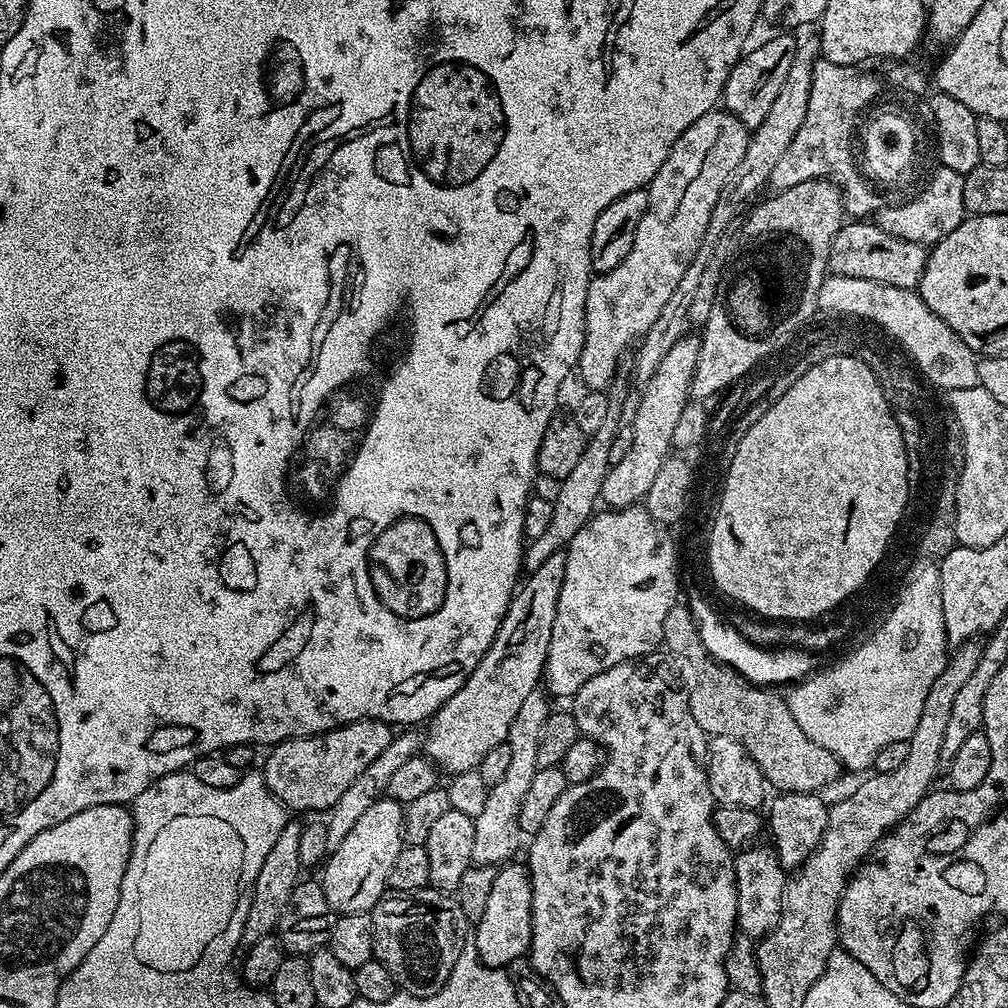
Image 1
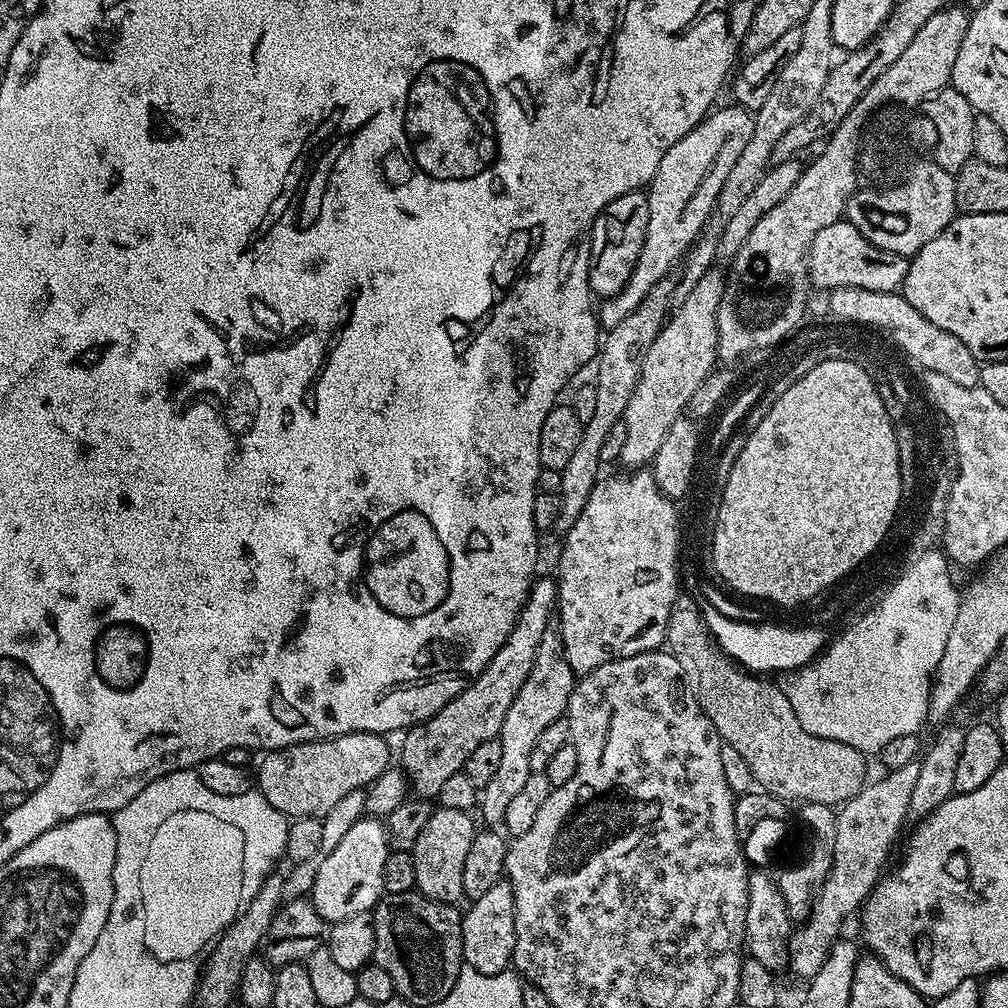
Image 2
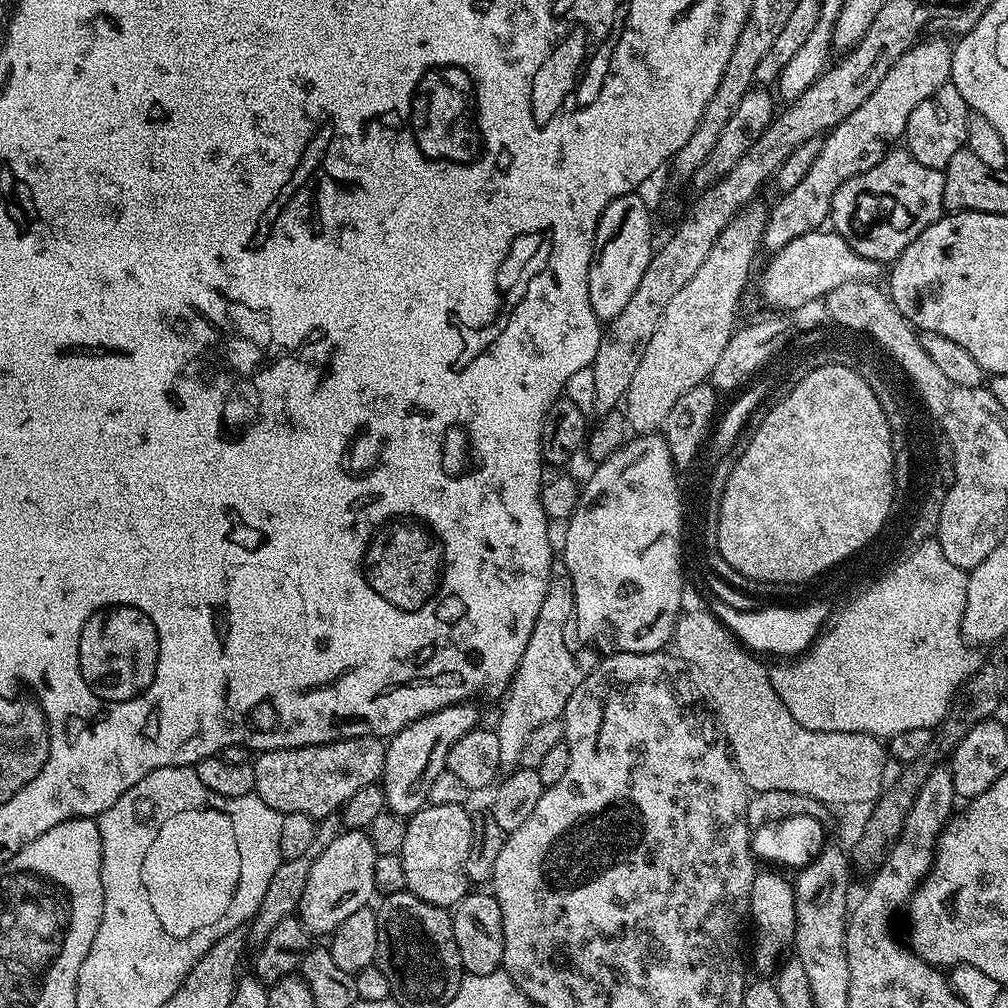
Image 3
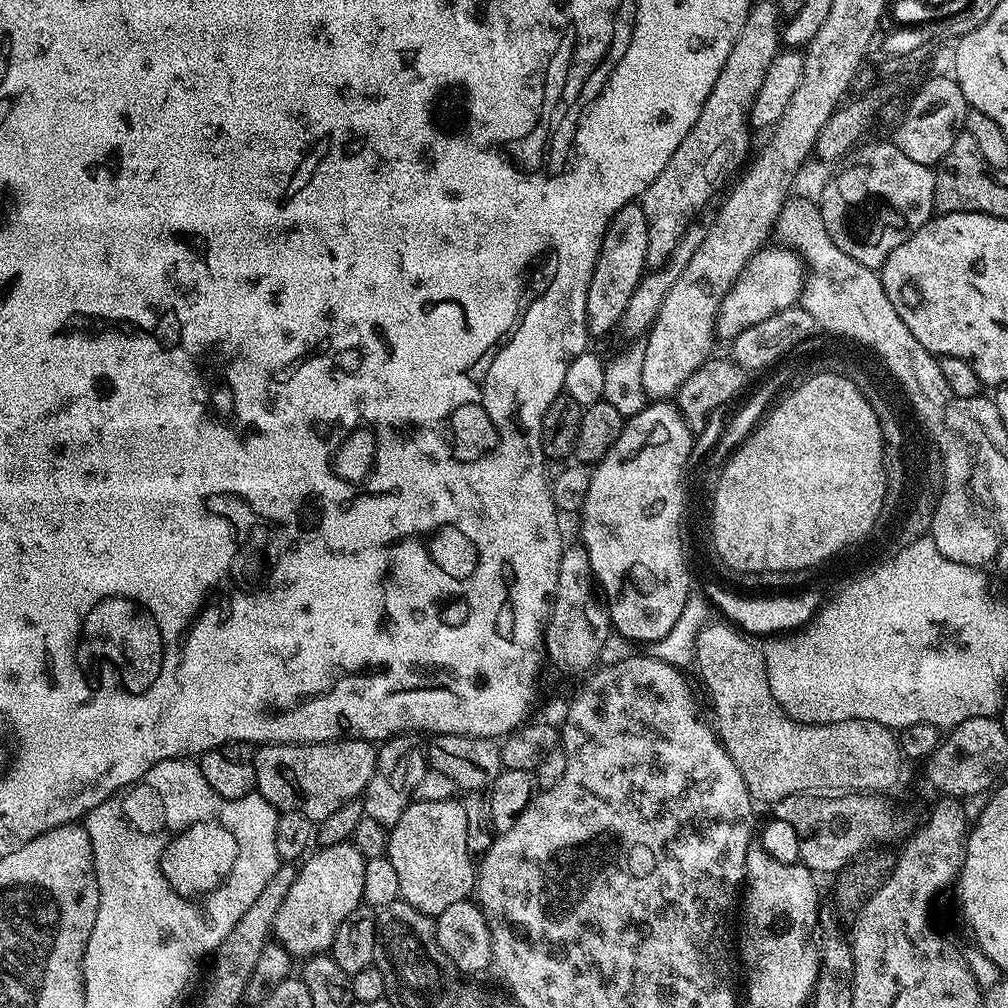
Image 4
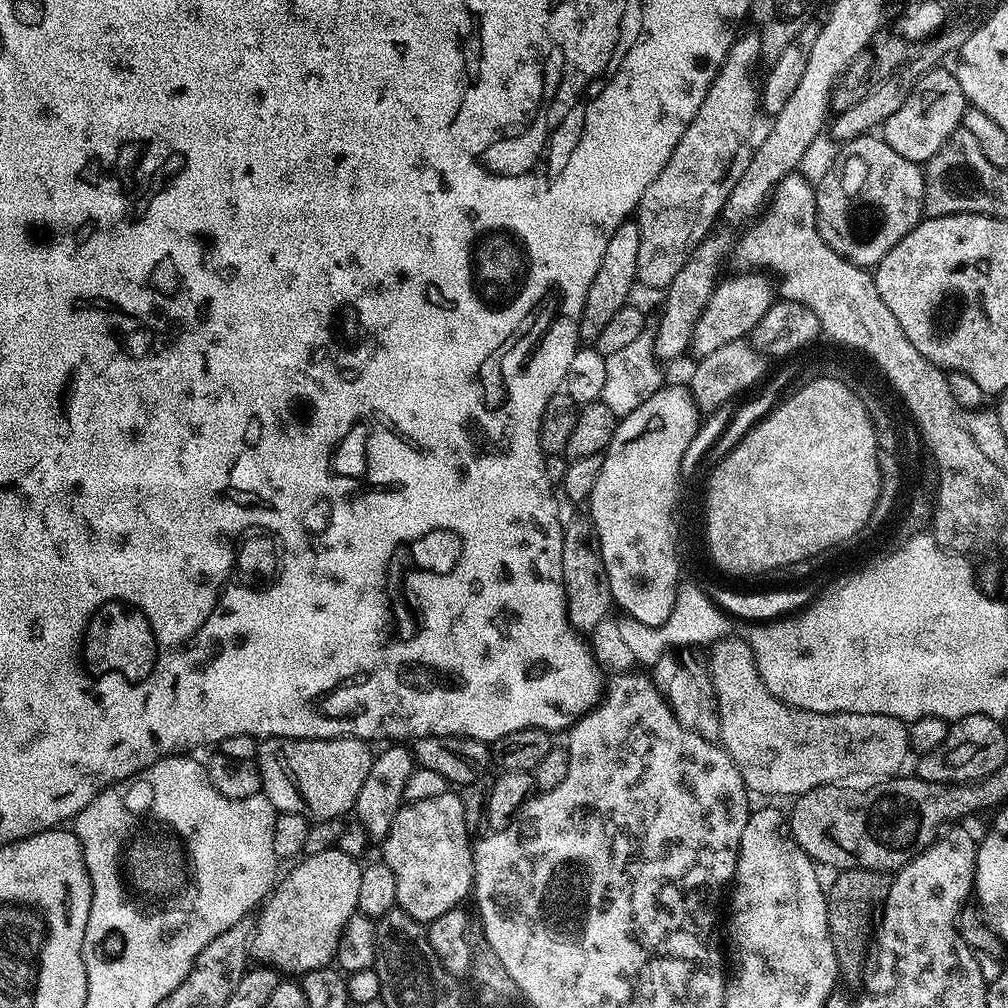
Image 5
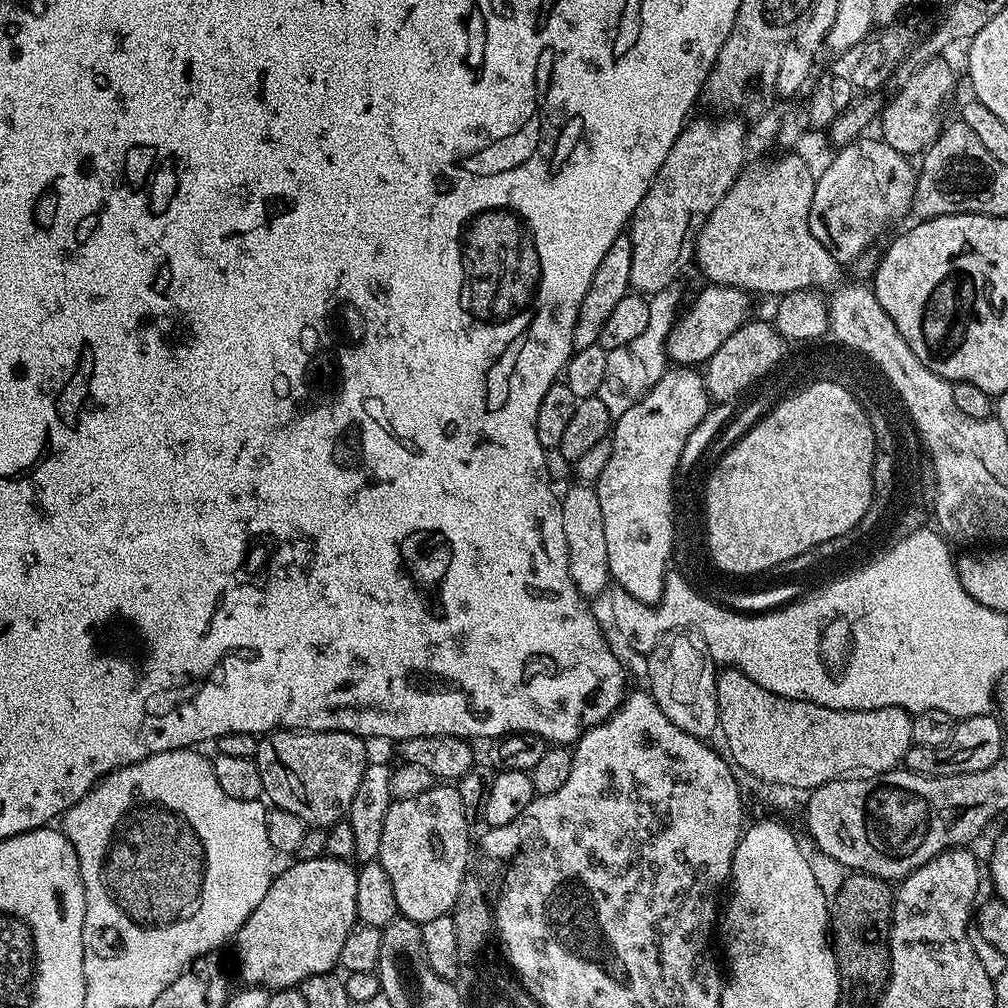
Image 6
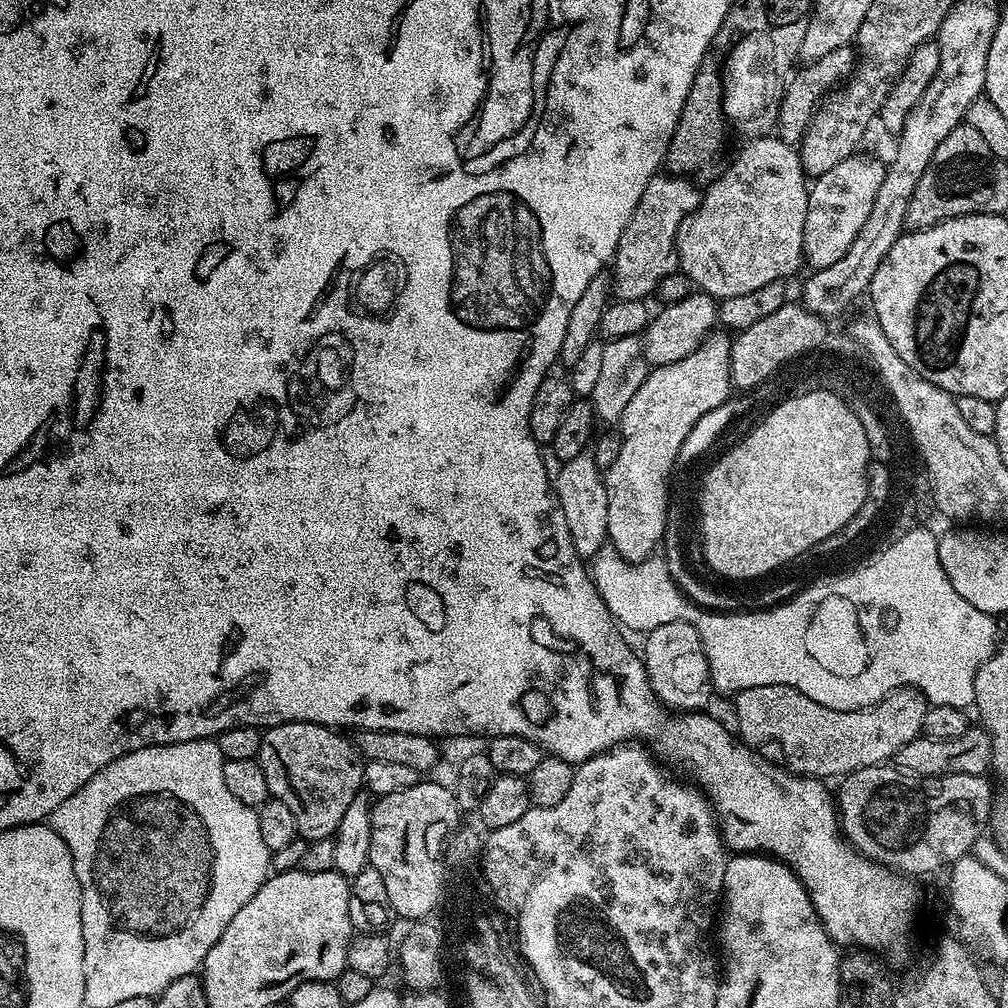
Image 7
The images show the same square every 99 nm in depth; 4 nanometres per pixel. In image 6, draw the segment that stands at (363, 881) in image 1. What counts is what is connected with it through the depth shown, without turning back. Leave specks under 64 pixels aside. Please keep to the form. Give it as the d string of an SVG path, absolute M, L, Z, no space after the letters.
M325 854L313 860L296 860L273 879L266 898L258 902L234 937L245 985L269 990L296 988L306 978L333 971L339 965L346 934L358 923L358 878L352 866Z

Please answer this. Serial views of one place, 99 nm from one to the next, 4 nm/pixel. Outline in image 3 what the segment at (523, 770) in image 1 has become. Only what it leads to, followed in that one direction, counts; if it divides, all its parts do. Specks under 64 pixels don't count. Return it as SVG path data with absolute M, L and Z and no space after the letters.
M564 578L553 579L549 583L546 598L542 598L542 610L538 610L538 618L534 622L530 642L526 642L522 662L516 667L503 693L504 705L500 708L500 717L494 723L494 730L498 734L498 762L501 769L512 770L519 765L526 738L530 738L530 734L534 734L542 722L563 717L566 702L570 702L570 694L582 686L598 663L597 653L591 647L575 648L568 641L575 611L572 585Z

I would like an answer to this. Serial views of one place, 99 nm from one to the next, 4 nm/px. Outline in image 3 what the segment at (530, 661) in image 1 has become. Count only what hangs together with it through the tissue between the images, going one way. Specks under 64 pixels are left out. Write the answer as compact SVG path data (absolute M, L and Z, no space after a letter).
M472 702L451 704L437 712L426 714L422 718L410 722L403 730L387 741L384 749L384 774L382 777L384 803L387 811L407 818L428 804L430 785L434 783L434 778L438 778L438 774L446 771L450 746L454 742L458 742L458 738L462 738L462 734L474 731L481 723L480 712L474 705L475 703Z

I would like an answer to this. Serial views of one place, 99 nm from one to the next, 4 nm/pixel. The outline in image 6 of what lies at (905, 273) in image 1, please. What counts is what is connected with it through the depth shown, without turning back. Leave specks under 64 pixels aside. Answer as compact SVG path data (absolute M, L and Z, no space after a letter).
M708 284L692 300L692 305L683 309L682 315L672 325L668 340L664 342L667 359L676 366L703 366L708 359L749 319L749 293L743 288L727 288L721 284Z

